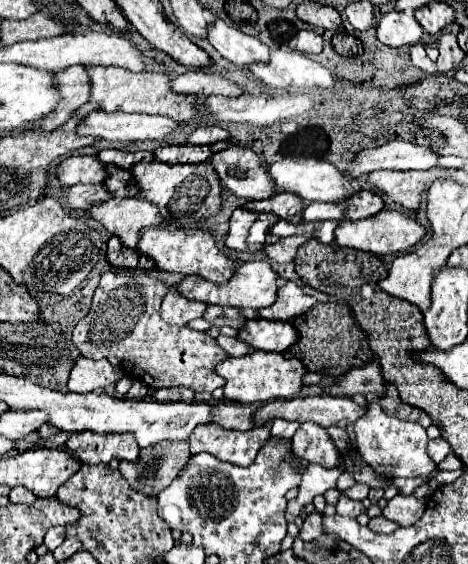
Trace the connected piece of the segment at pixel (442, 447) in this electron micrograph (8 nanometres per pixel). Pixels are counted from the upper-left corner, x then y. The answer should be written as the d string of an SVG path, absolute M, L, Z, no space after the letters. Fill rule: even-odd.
M436 438L436 440L430 440L428 442L428 456L436 464L440 464L448 454L450 454L450 444L444 438Z

